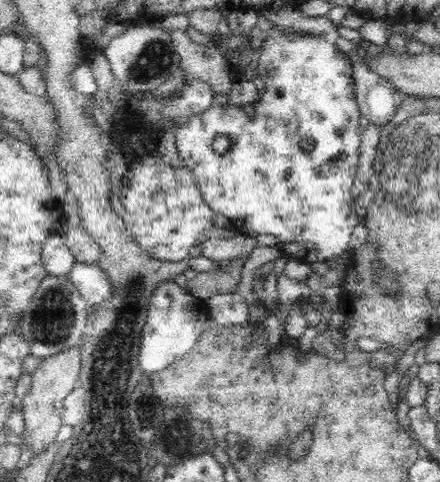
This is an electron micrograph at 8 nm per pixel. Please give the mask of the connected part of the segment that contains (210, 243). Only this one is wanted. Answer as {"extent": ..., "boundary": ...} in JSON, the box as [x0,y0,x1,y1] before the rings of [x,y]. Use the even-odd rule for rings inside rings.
{"extent":[199,233,258,261],"boundary":[[[241,233],[226,240],[201,240],[199,245],[203,249],[203,255],[215,261],[245,260],[258,246],[256,237]]]}

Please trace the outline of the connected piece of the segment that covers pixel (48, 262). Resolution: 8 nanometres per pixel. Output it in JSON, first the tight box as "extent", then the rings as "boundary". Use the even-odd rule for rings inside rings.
{"extent":[43,233,76,277],"boundary":[[[57,233],[46,240],[43,247],[43,266],[47,277],[69,276],[76,264],[74,253],[66,245],[62,233]]]}

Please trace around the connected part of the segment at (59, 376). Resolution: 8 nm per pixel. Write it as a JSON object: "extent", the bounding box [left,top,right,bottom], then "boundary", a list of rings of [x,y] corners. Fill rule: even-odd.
{"extent":[23,348,81,456],"boundary":[[[72,348],[57,355],[44,357],[41,365],[31,374],[31,388],[23,398],[23,416],[25,418],[24,442],[34,456],[47,447],[56,438],[58,428],[62,424],[63,400],[72,392],[79,382],[81,370],[81,352]]]}

